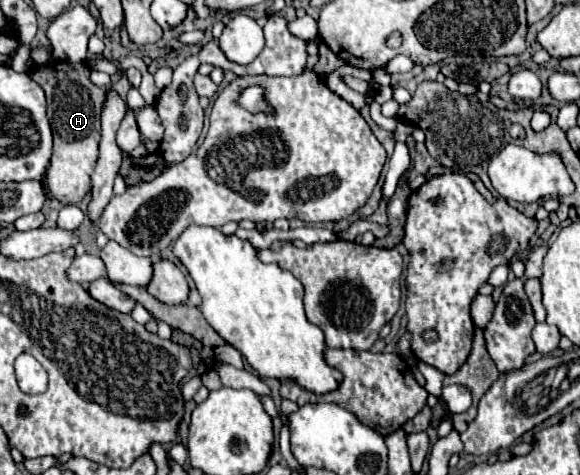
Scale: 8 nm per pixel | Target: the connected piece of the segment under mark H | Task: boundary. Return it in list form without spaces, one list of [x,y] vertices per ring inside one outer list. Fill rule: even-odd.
[[[53,63],[35,67],[29,71],[29,77],[39,83],[47,95],[47,117],[53,129],[53,157],[47,169],[47,183],[51,189],[51,197],[65,205],[79,205],[81,199],[91,191],[91,173],[97,161],[97,145],[99,145],[99,115],[103,89],[91,83],[89,65],[77,63]]]

